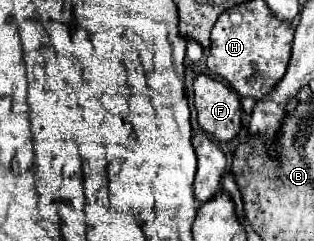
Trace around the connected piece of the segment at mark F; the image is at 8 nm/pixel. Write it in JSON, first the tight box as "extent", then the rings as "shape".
{"extent":[195,74,241,142],"shape":[[[205,74],[195,78],[195,108],[199,126],[219,142],[229,142],[241,132],[241,98],[239,94]]]}

